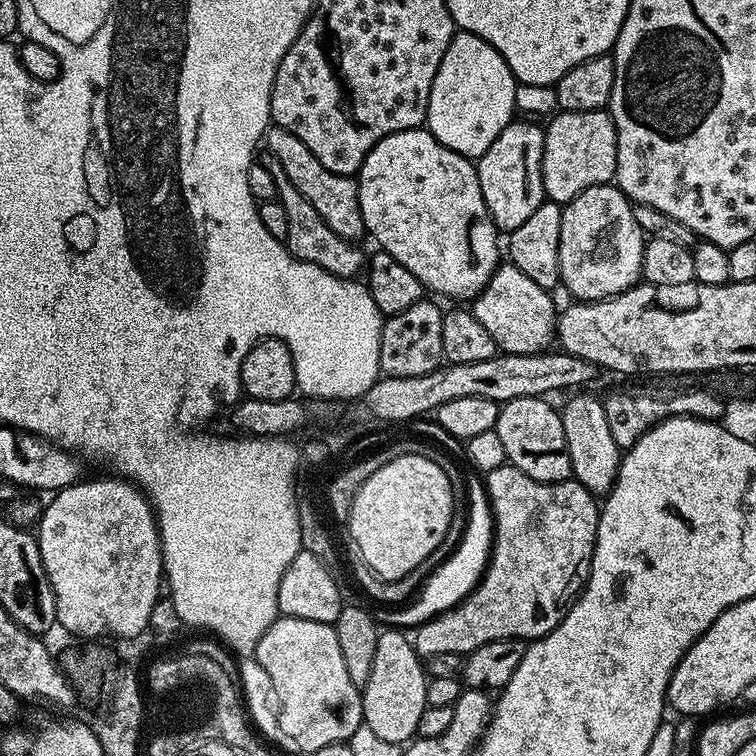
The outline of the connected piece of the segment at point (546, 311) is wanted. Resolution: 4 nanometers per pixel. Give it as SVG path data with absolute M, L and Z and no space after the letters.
M504 262L487 286L471 301L470 310L474 318L486 326L500 352L534 354L545 351L556 335L558 308L552 305L548 296L551 296L549 289L538 286L512 263Z

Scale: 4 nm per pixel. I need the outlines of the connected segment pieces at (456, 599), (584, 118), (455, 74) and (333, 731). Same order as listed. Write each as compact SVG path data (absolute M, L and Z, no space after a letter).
M469 475L466 483L468 498L463 538L457 541L454 552L429 576L414 604L409 603L401 608L382 608L380 609L382 611L377 611L377 621L381 625L394 628L417 627L447 609L455 608L479 583L491 557L491 547L494 543L494 521L487 487L483 479Z
M557 111L544 128L542 182L544 194L558 205L570 203L590 186L609 183L616 175L618 142L611 115L607 111Z
M469 32L453 33L430 90L426 126L436 140L459 156L477 160L516 114L518 82L505 60L489 43Z
M280 616L262 634L254 653L255 660L270 676L275 692L275 703L280 715L283 739L308 754L322 750L322 746L348 742L364 722L364 701L361 689L350 682L346 662L342 662L342 649L338 647L335 627L322 622L306 622L306 618Z

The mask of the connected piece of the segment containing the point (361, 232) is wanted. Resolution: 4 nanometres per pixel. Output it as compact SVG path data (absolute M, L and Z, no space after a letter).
M275 126L269 127L266 133L266 148L268 144L267 155L286 170L286 178L294 182L294 187L298 189L298 194L318 210L318 218L334 230L344 240L353 242L359 241L365 235L364 223L362 222L362 206L358 202L358 183L353 177L334 174L306 150L306 145L302 143L302 138L298 134L290 134L290 130L282 130Z

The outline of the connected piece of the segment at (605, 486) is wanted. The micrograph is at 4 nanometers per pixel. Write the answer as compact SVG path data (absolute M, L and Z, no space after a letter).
M580 390L567 397L569 400L560 412L562 430L566 430L566 446L572 459L574 479L593 494L607 494L611 492L616 481L622 449L616 445L614 438L610 438L603 399L599 395L587 396L586 393L587 391Z

